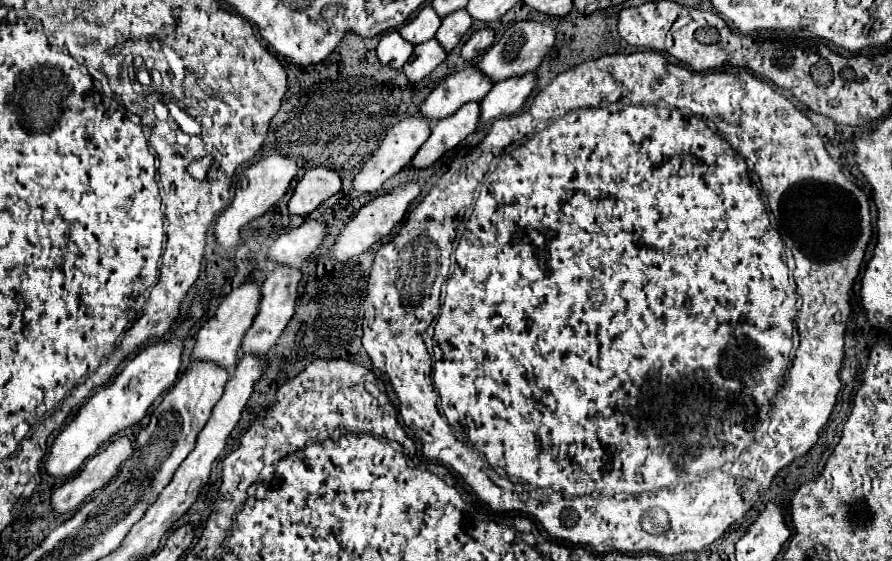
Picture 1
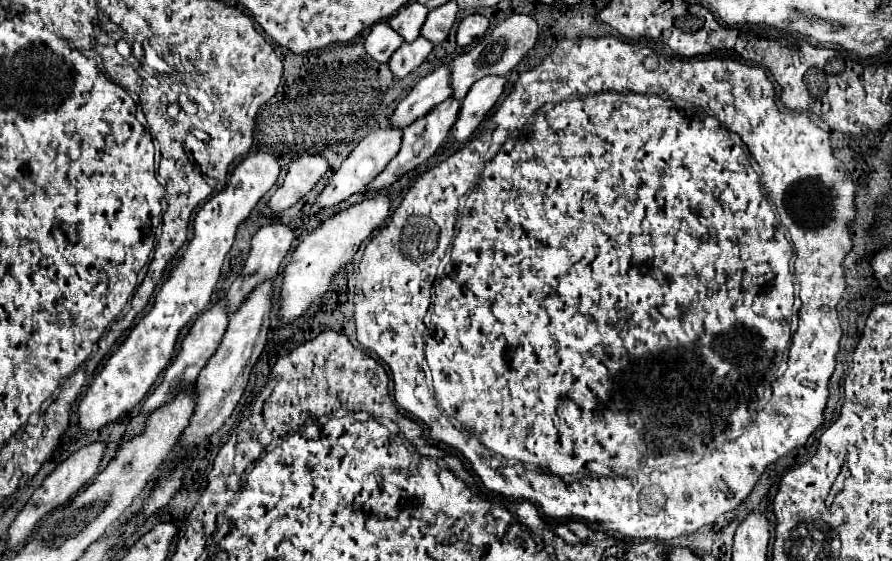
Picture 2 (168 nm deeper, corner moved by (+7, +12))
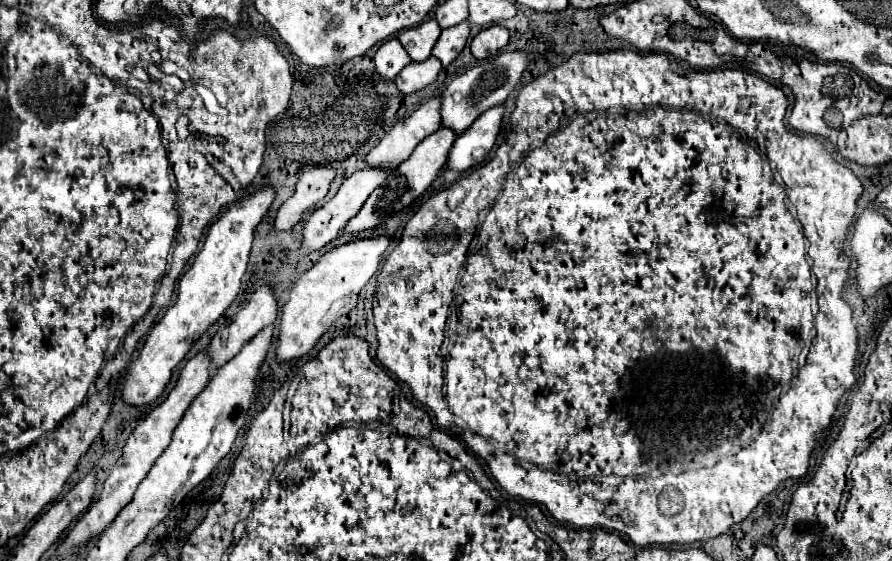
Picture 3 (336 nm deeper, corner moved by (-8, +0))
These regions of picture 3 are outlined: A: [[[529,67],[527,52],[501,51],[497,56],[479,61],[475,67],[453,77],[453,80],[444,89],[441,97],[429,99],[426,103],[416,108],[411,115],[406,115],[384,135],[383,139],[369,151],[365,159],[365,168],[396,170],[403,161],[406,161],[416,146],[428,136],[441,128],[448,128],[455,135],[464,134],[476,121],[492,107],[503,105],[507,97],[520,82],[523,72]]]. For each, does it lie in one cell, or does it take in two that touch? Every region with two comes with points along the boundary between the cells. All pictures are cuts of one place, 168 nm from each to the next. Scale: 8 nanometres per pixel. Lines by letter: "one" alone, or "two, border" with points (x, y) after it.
A: two, border (440, 97), (439, 117), (441, 127)

